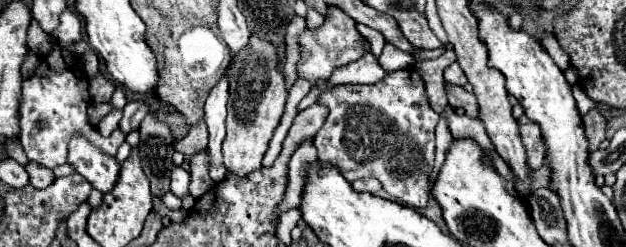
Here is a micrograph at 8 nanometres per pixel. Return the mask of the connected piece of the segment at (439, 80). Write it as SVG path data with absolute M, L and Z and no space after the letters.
M447 47L443 51L443 55L439 59L433 61L417 61L415 63L415 71L419 73L419 77L423 79L425 87L427 87L427 97L431 107L435 109L435 113L443 113L447 107L447 97L445 97L445 89L443 89L443 69L447 65L451 65L455 61L455 51L451 47Z

